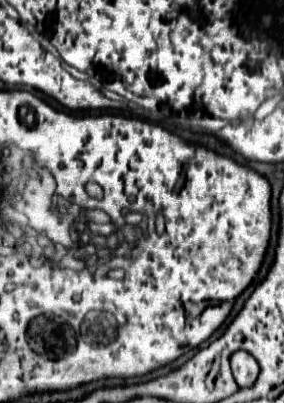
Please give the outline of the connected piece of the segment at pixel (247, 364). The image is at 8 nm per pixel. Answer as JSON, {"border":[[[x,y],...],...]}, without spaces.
{"border":[[[234,351],[230,357],[230,365],[232,365],[232,375],[236,379],[236,383],[240,387],[252,385],[258,377],[258,363],[254,361],[254,357],[246,351]]]}

